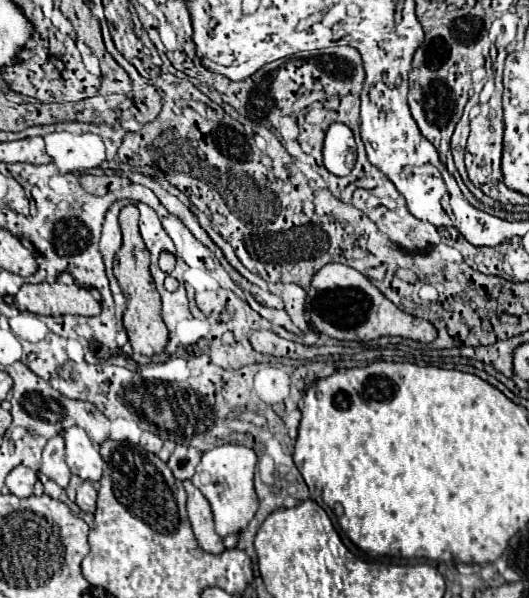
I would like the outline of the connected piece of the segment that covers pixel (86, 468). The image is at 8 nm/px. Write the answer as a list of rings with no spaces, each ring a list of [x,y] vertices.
[[[72,427],[62,433],[66,443],[66,463],[72,473],[76,473],[82,479],[98,481],[102,477],[102,457],[98,453],[98,447],[90,441],[88,433],[80,427]]]

